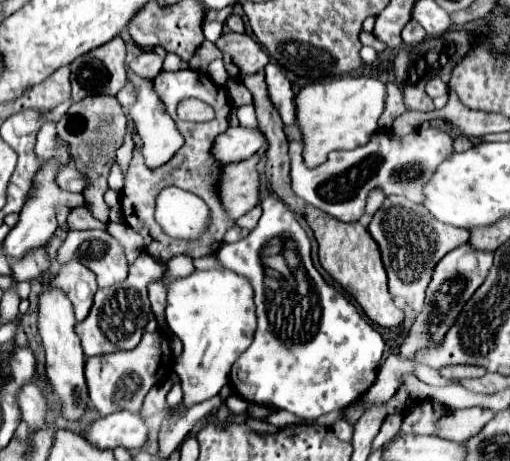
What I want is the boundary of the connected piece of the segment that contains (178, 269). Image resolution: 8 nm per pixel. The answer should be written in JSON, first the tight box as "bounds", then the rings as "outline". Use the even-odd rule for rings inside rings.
{"bounds":[162,256,194,286],"outline":[[[176,256],[176,258],[172,258],[172,260],[168,262],[166,272],[164,272],[164,276],[162,276],[162,282],[168,286],[168,284],[172,284],[172,282],[178,280],[178,278],[190,276],[192,272],[194,272],[192,258],[188,258],[188,256]]]}

